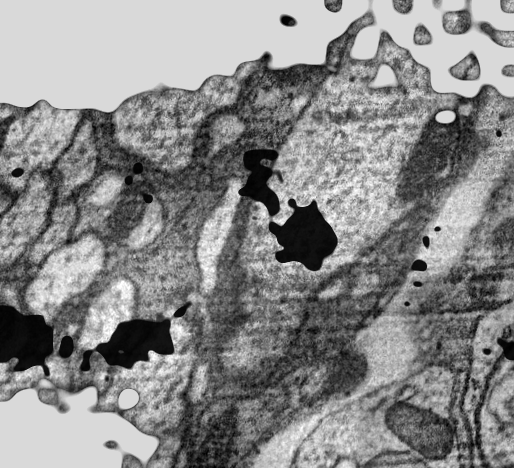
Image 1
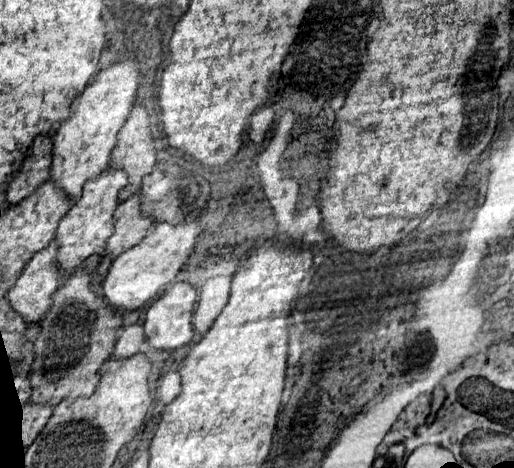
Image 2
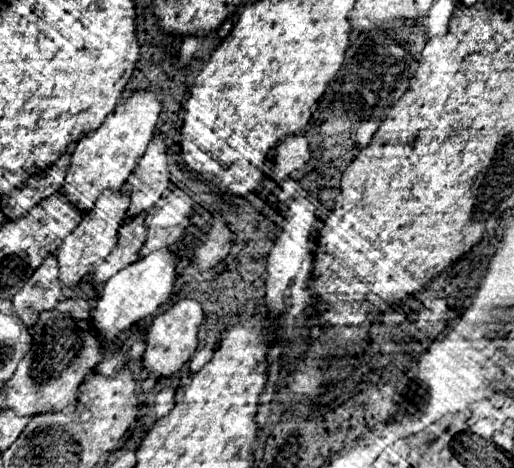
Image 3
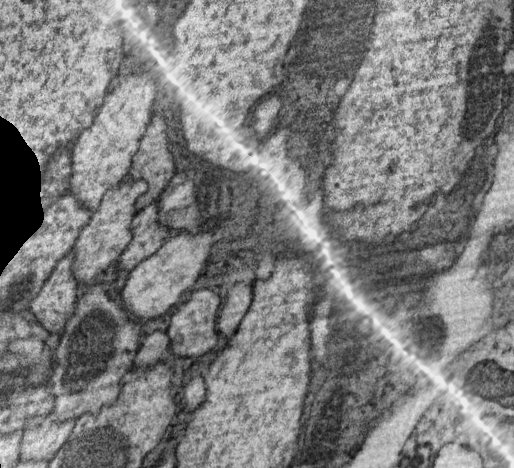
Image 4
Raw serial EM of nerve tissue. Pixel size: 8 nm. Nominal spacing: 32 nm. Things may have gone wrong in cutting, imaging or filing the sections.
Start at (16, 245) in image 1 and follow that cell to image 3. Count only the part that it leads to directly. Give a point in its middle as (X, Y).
(92, 242)

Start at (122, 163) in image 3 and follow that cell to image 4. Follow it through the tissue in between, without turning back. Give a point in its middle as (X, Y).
(101, 156)

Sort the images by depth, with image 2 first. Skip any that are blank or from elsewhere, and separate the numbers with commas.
2, 4, 3, 1

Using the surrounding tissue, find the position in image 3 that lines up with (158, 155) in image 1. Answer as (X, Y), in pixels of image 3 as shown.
(226, 180)

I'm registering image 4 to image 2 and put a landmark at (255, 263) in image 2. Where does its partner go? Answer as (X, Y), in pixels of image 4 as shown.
(277, 265)

